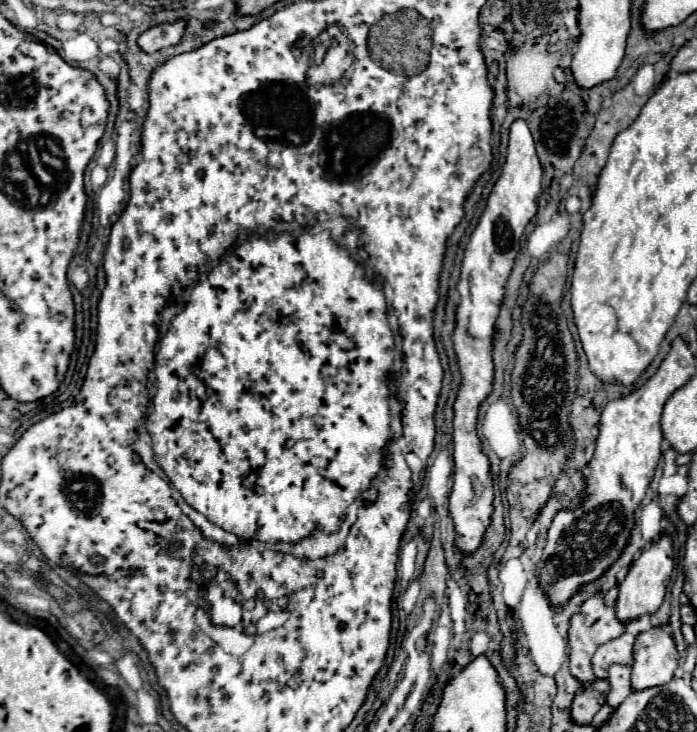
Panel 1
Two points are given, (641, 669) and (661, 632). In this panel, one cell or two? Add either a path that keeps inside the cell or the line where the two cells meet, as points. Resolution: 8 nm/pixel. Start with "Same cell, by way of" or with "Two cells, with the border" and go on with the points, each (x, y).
Same cell, by way of (647, 669)

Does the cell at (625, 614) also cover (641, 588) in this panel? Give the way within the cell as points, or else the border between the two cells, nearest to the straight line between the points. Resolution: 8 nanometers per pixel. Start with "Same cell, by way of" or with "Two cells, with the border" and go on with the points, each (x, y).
Same cell, by way of (632, 600)

